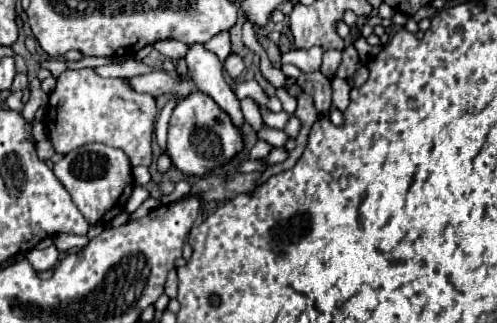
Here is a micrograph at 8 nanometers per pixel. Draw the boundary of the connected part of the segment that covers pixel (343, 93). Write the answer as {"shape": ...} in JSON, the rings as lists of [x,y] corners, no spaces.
{"shape":[[[335,77],[331,81],[331,87],[333,87],[333,107],[337,107],[339,111],[345,111],[347,105],[349,105],[349,83],[345,79],[339,79]]]}

